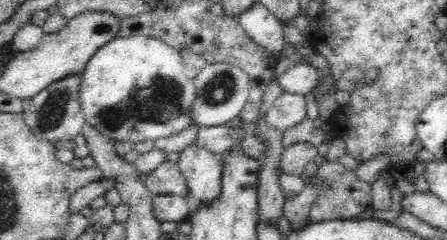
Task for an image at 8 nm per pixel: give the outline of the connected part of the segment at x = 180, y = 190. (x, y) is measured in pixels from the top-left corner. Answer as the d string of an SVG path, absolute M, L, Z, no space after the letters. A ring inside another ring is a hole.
M167 159L161 162L156 170L152 170L146 175L143 183L153 196L158 196L158 194L175 194L182 198L188 196L186 177L175 161Z

